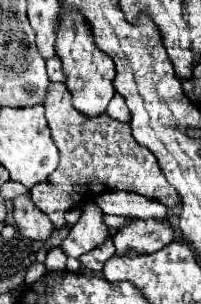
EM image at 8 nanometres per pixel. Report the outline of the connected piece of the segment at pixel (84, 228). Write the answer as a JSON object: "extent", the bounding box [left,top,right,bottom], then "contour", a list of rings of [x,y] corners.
{"extent":[62,203,112,257],"contour":[[[88,203],[82,209],[82,215],[76,225],[72,225],[68,237],[62,241],[62,249],[68,257],[80,257],[98,245],[102,245],[106,239],[112,237],[110,227],[104,223],[104,213],[98,207],[98,203]]]}

